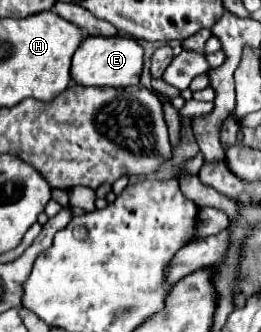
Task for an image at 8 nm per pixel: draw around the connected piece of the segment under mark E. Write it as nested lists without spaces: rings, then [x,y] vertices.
[[[87,36],[79,44],[79,50],[73,54],[71,78],[81,86],[111,86],[125,88],[139,84],[143,68],[143,48],[129,36]]]

